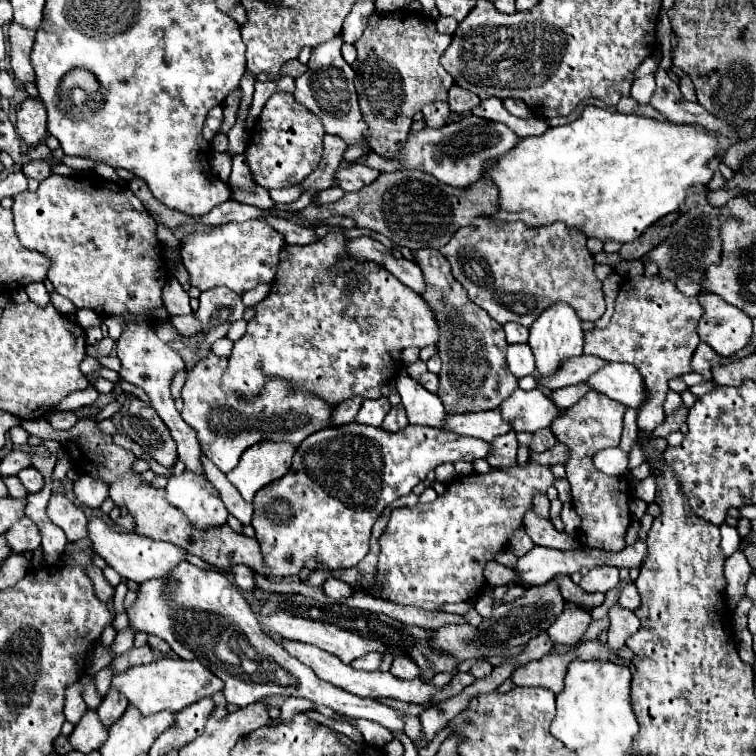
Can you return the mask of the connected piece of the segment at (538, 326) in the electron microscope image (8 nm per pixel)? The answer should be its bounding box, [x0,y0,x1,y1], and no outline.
[528,302,584,376]

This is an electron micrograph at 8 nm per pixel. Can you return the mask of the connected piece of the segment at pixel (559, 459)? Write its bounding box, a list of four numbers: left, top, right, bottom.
[530,442,568,464]

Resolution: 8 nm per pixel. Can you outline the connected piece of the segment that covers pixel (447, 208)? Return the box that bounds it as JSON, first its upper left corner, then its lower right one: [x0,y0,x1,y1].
[298,170,498,250]

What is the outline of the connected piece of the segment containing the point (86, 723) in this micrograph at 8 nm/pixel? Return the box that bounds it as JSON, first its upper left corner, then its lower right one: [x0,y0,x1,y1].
[70,710,108,754]

